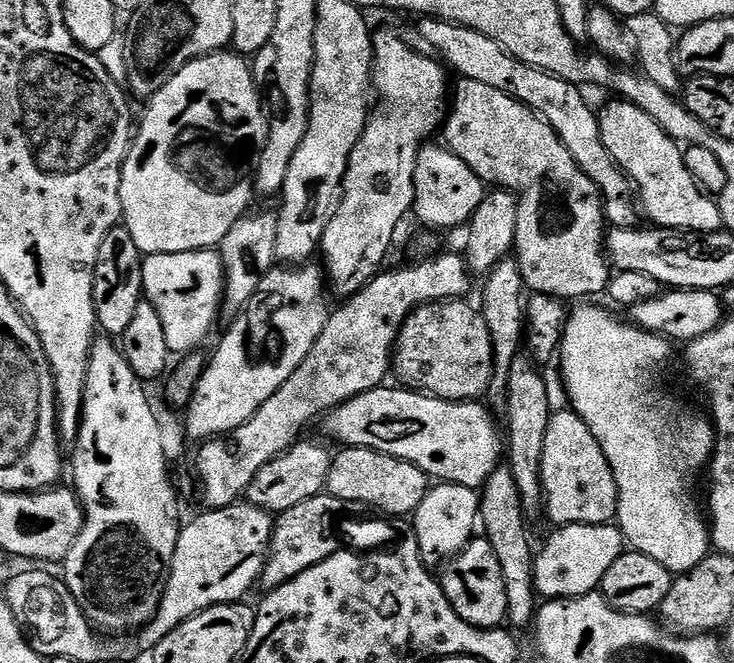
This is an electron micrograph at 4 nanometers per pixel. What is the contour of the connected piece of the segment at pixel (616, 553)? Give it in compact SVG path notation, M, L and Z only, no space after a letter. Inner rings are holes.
M615 523L611 524L565 524L555 529L556 533L549 538L544 544L544 549L537 551L534 556L534 579L536 581L536 591L544 598L571 598L574 596L587 596L595 593L599 589L600 584L606 578L606 570L610 570L610 566L614 566L614 562L618 562L618 558L624 555L626 551L626 541L623 532Z

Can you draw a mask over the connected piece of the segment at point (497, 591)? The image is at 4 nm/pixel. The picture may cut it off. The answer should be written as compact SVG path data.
M474 538L457 556L443 565L438 579L450 606L466 622L475 628L498 628L508 619L506 586L502 578L502 566L498 566L498 554L487 538Z

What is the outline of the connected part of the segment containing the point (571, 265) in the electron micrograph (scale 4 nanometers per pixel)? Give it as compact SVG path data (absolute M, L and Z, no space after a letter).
M460 78L454 84L454 99L442 124L443 132L443 143L462 158L470 170L474 170L478 179L483 180L485 185L516 195L518 226L514 259L529 293L541 292L565 302L580 302L585 298L596 298L599 292L600 295L607 293L610 265L604 246L604 201L594 182L582 174L578 162L570 158L570 150L566 150L558 134L539 114L530 111L515 96L494 90L494 86L486 86L486 82Z

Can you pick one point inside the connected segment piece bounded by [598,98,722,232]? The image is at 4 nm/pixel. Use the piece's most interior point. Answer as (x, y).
(654, 163)

